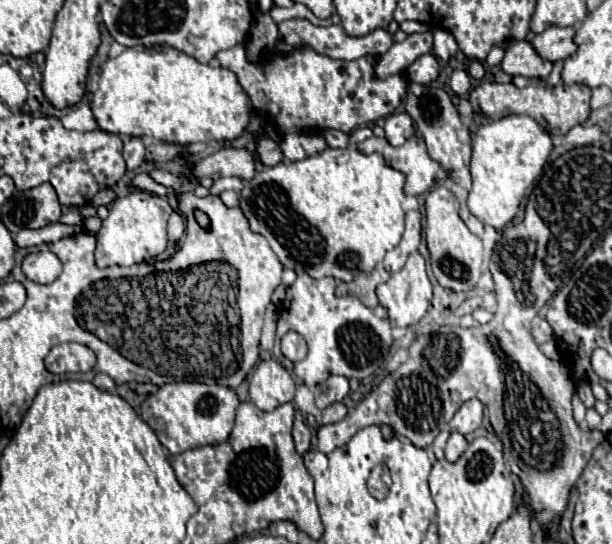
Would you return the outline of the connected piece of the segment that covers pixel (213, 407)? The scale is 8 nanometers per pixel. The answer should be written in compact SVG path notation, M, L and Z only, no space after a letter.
M188 381L162 385L154 395L148 397L148 403L154 415L156 435L172 455L226 441L234 425L236 407L240 405L236 393L228 387Z

